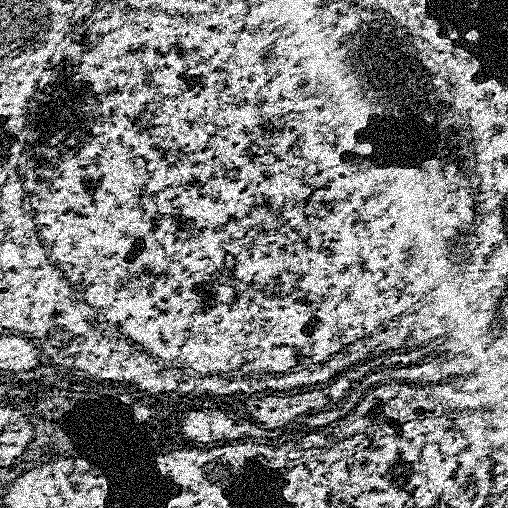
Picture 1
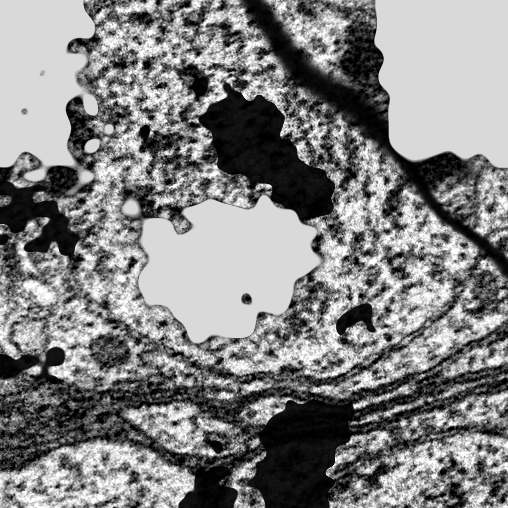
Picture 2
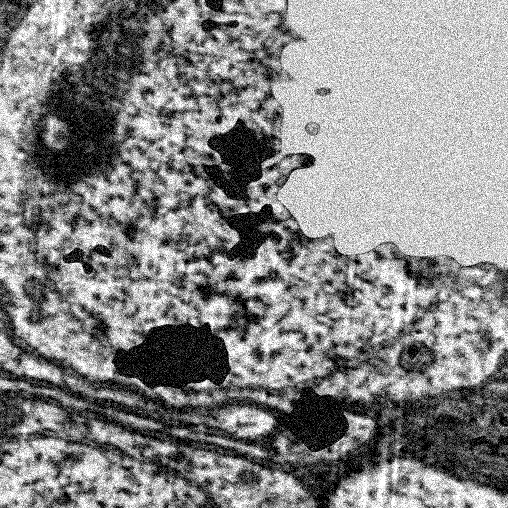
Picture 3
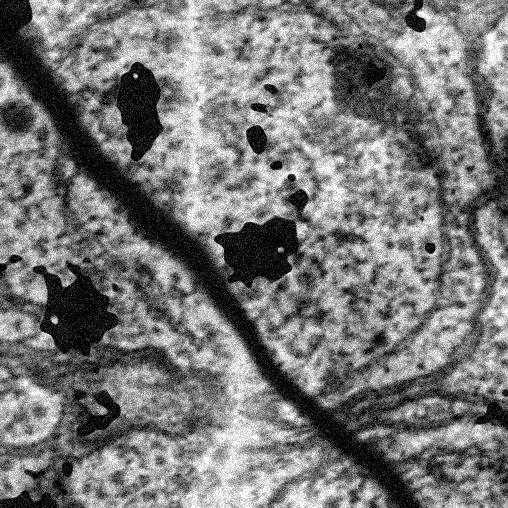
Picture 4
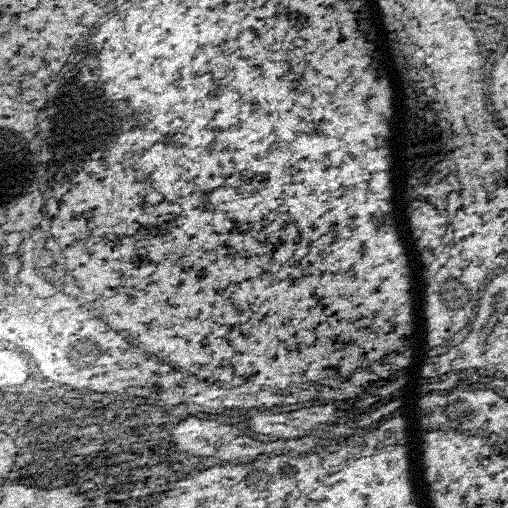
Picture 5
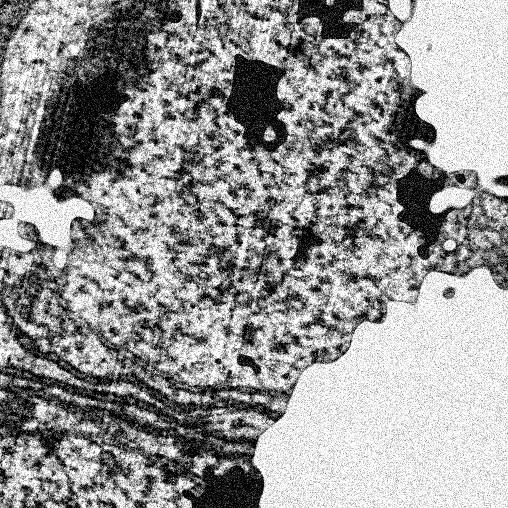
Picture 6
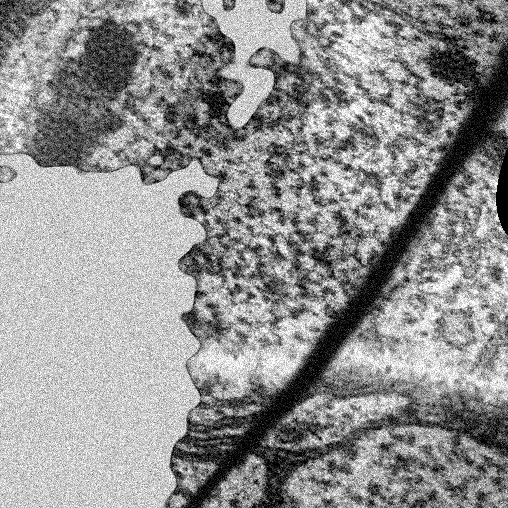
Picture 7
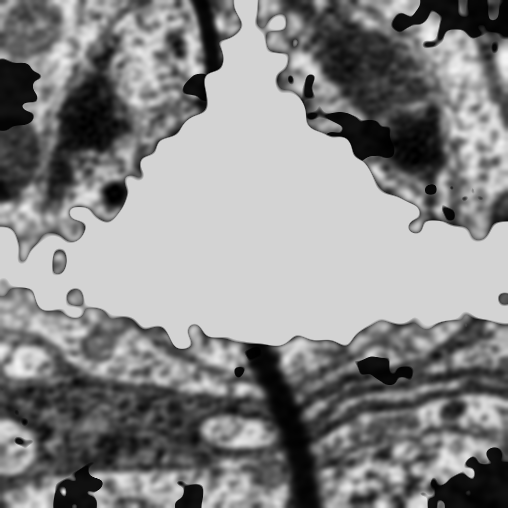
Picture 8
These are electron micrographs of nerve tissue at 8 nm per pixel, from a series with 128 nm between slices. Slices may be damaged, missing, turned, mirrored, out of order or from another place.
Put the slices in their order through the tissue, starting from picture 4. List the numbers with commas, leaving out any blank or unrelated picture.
4, 1, 8, 5, 6, 3, 2, 7

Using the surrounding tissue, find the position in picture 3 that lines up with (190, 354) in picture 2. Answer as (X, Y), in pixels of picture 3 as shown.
(330, 365)

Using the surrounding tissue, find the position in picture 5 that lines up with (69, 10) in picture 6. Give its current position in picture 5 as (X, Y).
(418, 12)

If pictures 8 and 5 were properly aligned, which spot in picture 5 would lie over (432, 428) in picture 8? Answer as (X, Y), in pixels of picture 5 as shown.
(429, 424)

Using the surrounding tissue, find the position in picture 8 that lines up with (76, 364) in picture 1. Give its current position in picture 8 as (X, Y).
(109, 368)

